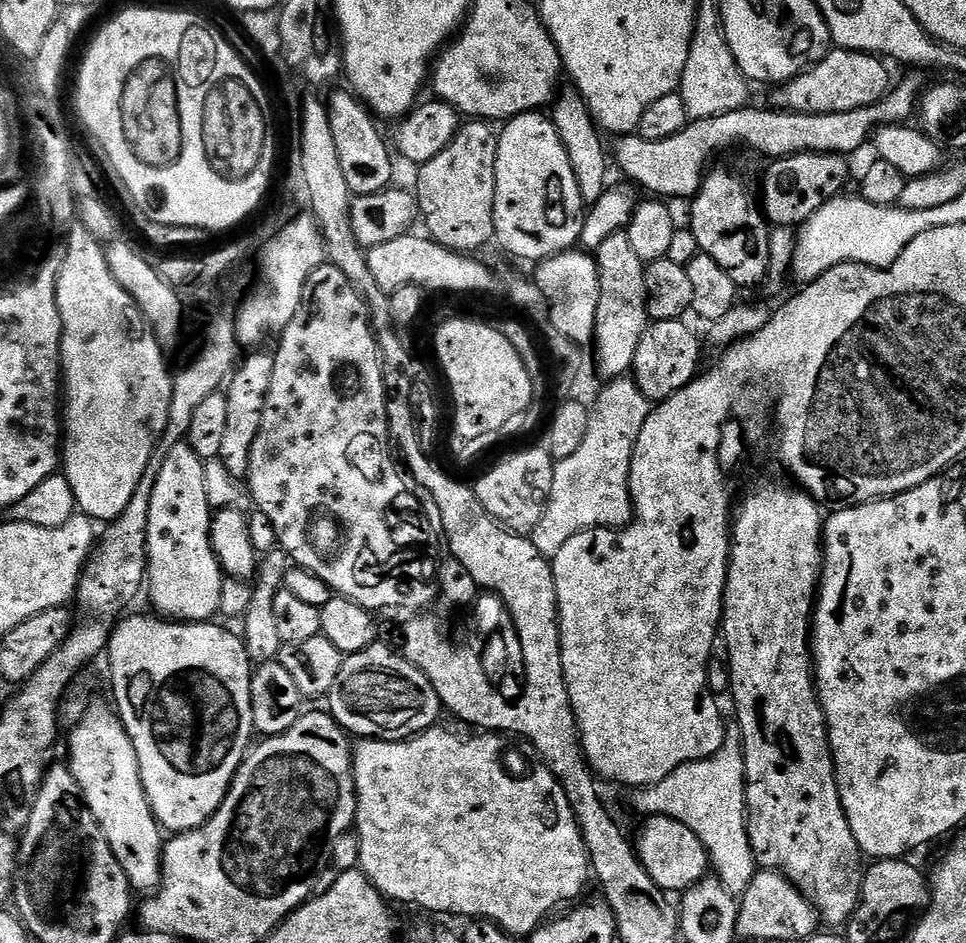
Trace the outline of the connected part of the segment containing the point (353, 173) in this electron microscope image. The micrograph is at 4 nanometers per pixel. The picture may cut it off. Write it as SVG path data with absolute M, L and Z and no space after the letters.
M333 87L331 89L333 92L326 96L330 131L334 134L334 146L338 149L338 163L342 165L346 186L351 190L353 197L379 194L393 183L393 153L390 151L389 141L388 144L384 141L384 136L376 125L377 117L373 115L368 105L361 101L351 87L343 87Z

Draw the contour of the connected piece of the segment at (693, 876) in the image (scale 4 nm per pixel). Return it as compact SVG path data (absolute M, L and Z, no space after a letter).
M650 816L643 823L640 833L634 836L636 855L640 857L642 866L650 874L650 878L654 878L656 885L665 894L683 894L687 888L709 875L708 852L694 834L694 830L665 816Z

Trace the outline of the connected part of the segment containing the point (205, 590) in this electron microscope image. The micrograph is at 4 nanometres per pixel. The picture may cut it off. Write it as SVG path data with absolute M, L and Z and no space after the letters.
M181 442L166 454L162 470L154 486L154 498L150 498L150 526L148 527L148 575L146 596L152 599L155 611L161 617L173 616L179 622L208 622L225 603L226 573L212 545L212 518L214 509L206 498L206 474L204 461L194 454L191 444Z

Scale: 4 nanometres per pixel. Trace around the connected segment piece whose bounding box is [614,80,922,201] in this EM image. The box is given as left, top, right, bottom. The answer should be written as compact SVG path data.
M904 80L877 104L849 112L771 112L768 108L747 106L736 112L692 120L670 138L644 140L639 134L621 135L617 139L620 141L616 144L616 152L614 148L614 164L637 184L632 183L637 189L645 188L648 194L656 198L687 201L699 192L700 183L709 167L708 159L715 152L724 152L741 144L744 148L761 152L767 158L797 156L803 152L833 152L836 156L848 158L851 152L858 151L867 140L869 143L873 139L877 128L911 121L908 119L911 116L913 119L921 95L922 84L916 80Z

